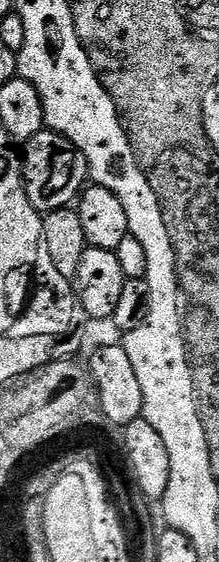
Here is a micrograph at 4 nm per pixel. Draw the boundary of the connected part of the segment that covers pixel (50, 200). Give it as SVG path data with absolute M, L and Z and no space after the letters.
M49 129L36 133L32 141L25 143L21 161L22 179L26 182L28 201L32 201L32 205L39 213L69 208L81 196L90 179L90 170L80 149L76 149L72 141Z

